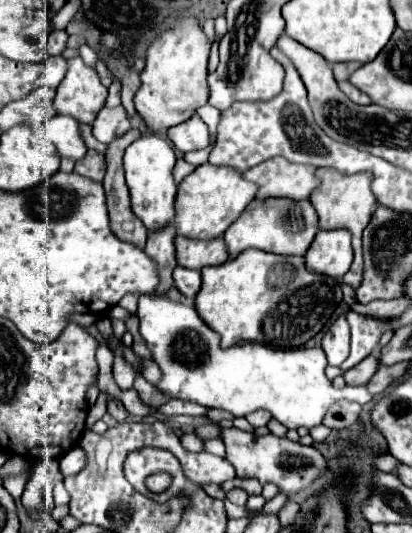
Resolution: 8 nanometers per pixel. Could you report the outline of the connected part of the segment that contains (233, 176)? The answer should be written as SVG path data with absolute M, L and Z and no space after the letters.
M211 163L199 165L191 175L187 175L177 189L175 201L175 227L177 235L189 239L217 239L227 227L243 213L243 209L255 199L257 185L245 181L243 175L233 167L215 167Z

